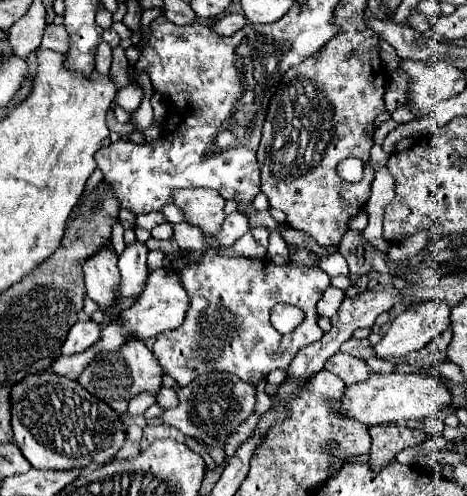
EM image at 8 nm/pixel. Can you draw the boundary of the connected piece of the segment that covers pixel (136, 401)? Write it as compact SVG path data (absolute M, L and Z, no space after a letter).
M144 392L129 401L128 412L131 414L143 414L151 404L155 404L157 398L153 394Z

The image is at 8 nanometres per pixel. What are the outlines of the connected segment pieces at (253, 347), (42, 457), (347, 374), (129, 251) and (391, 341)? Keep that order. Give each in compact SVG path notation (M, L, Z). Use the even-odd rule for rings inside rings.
M185 188L175 192L175 204L185 212L187 222L193 226L199 226L203 230L207 250L203 250L203 260L197 264L189 264L181 274L181 280L187 288L187 294L191 298L189 312L183 320L183 324L175 330L167 330L157 334L157 342L153 344L153 354L159 360L159 366L165 374L169 374L179 386L185 386L193 382L197 376L209 374L213 370L229 372L241 380L247 380L249 384L257 386L263 378L267 378L273 370L285 370L293 356L307 344L319 340L323 336L323 330L317 326L317 302L325 288L331 284L329 276L321 268L307 268L297 264L283 264L277 266L269 260L251 260L251 258L225 258L219 256L217 242L211 238L225 218L223 206L225 200L209 188ZM275 304L293 304L299 306L305 312L305 320L293 330L291 334L279 334L271 322L269 314ZM213 314L231 314L231 322L223 324L225 334L215 342L215 358L203 360L197 358L197 350L203 348L203 344L209 340L209 328L213 324Z
M37 372L11 388L9 402L11 402L11 426L15 432L13 442L19 446L23 456L35 468L71 470L71 468L85 468L95 462L105 464L115 458L115 452L121 450L125 442L125 424L121 422L121 418L105 402L91 396L77 380L69 380L53 372Z
M337 352L333 354L327 362L325 362L325 370L337 374L345 384L355 384L355 382L363 382L367 380L367 376L371 374L371 370L367 368L367 364L351 354L345 352Z
M133 242L127 244L125 252L119 258L119 270L121 270L121 286L119 294L121 296L135 296L139 298L147 280L147 254L149 248L145 242Z
M427 300L427 302L421 302L421 304L409 306L407 310L403 310L395 318L395 322L391 322L389 332L373 348L375 354L379 358L391 358L391 356L407 356L413 350L421 350L429 340L439 336L451 324L449 314L451 314L451 308L447 304L443 304L443 300Z

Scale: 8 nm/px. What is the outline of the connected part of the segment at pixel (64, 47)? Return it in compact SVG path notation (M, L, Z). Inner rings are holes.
M49 24L45 28L41 48L49 48L49 50L55 50L55 52L61 52L61 54L69 52L69 32L65 32L63 26Z

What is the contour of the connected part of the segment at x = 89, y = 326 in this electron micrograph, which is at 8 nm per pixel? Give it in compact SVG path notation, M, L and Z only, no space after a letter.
M91 320L89 322L77 322L69 330L69 336L67 336L65 344L61 346L61 354L71 356L71 354L83 352L85 348L91 348L99 340L99 334L101 334L99 326L93 324Z

